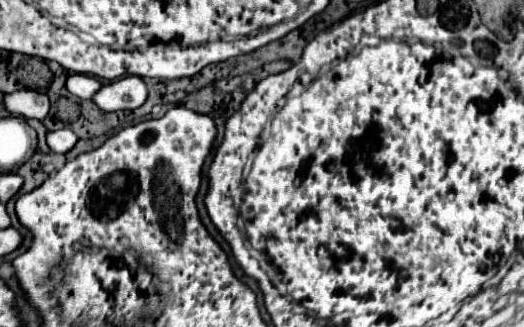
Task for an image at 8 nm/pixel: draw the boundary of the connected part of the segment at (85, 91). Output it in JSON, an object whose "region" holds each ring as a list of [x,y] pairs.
{"region":[[[70,74],[68,82],[66,82],[66,88],[82,100],[90,100],[92,92],[96,92],[100,86],[102,86],[100,80],[94,76],[88,76],[88,74]]]}

